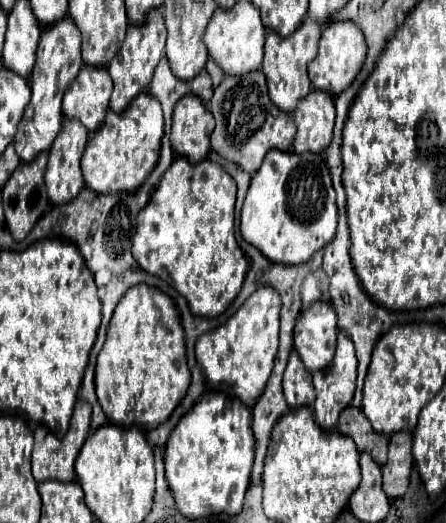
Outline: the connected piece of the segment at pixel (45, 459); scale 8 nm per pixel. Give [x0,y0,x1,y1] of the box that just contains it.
[33,399,91,481]

